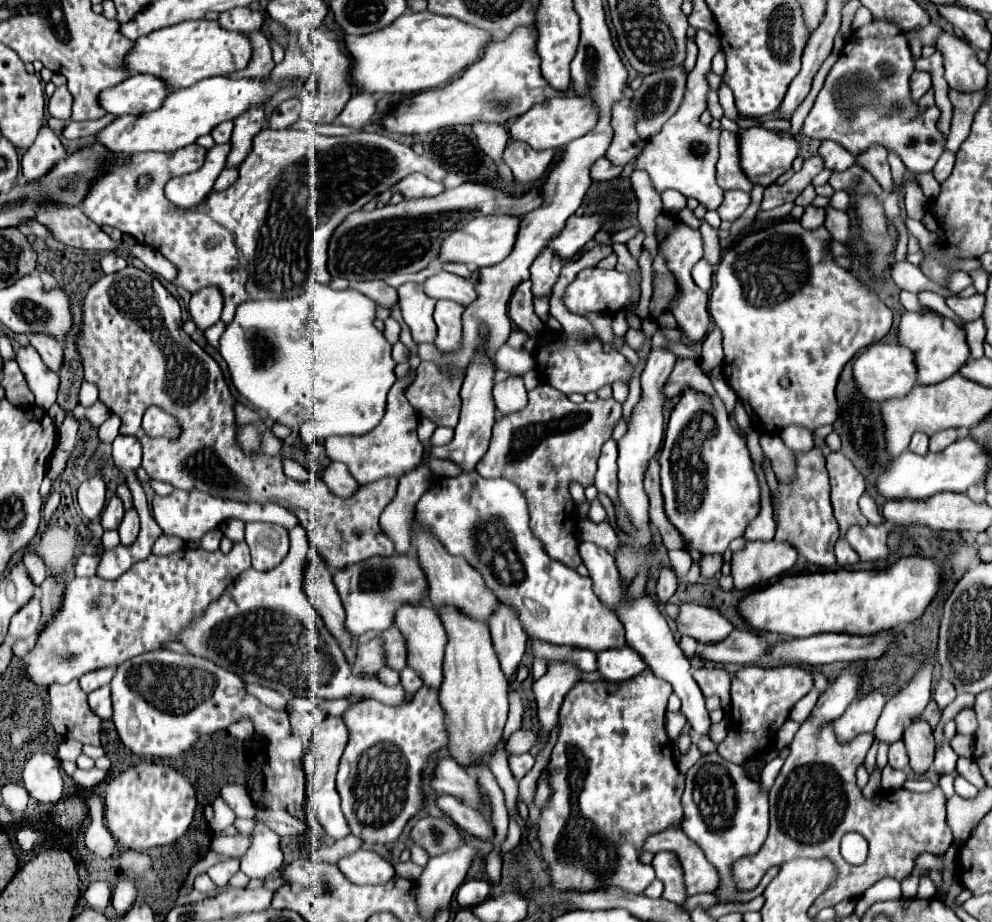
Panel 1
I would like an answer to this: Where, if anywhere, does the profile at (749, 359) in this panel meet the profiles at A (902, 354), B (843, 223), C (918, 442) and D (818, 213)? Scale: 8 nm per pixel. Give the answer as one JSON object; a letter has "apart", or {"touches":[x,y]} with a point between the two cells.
{"A":{"touches":[872,344]},"B":{"touches":[827,232]},"C":"apart","D":{"touches":[807,229]}}

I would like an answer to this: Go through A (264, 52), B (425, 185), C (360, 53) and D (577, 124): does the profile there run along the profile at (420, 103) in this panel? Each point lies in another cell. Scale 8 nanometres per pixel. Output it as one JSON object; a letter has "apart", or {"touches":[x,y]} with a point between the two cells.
{"A":"apart","B":"apart","C":{"touches":[446,82]},"D":{"touches":[535,104]}}

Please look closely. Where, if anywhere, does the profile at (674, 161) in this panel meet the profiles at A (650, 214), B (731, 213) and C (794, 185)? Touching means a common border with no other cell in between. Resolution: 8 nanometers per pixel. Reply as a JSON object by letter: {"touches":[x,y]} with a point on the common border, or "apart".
{"A":{"touches":[650,179]},"B":{"touches":[721,201]},"C":"apart"}

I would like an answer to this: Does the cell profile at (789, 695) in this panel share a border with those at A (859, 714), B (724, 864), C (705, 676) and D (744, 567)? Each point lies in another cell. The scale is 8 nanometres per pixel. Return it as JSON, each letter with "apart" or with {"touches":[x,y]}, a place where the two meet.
{"A":"apart","B":{"touches":[728,760]},"C":{"touches":[729,690]},"D":"apart"}

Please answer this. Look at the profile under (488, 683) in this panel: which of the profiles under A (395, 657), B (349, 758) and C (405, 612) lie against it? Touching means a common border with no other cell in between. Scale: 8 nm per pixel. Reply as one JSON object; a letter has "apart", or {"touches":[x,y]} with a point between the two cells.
{"A":"apart","B":{"touches":[445,719]},"C":{"touches":[444,648]}}

